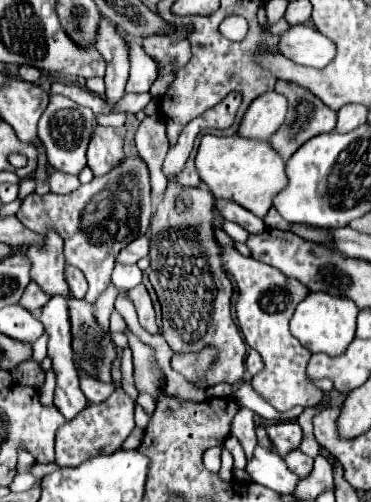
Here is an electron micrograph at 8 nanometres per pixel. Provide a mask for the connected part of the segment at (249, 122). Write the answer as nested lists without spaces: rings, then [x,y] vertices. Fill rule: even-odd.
[[[274,90],[266,92],[250,104],[238,134],[244,138],[268,140],[284,124],[286,112],[288,112],[286,96]]]

